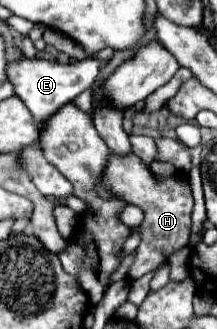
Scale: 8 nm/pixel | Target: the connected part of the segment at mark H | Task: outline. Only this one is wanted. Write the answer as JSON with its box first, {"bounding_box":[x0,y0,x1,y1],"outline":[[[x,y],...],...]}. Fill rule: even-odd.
{"bounding_box":[98,154,194,280],"outline":[[[110,154],[110,162],[106,164],[106,174],[102,174],[102,186],[98,186],[98,194],[104,198],[122,198],[126,204],[134,204],[142,208],[144,220],[138,226],[140,244],[136,248],[136,258],[128,270],[130,280],[138,280],[140,276],[162,266],[168,256],[188,244],[190,228],[192,228],[192,208],[194,198],[192,190],[186,184],[182,174],[174,174],[166,180],[156,180],[148,166],[136,154]]]}

